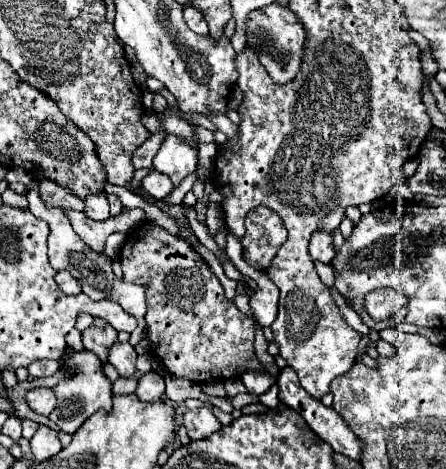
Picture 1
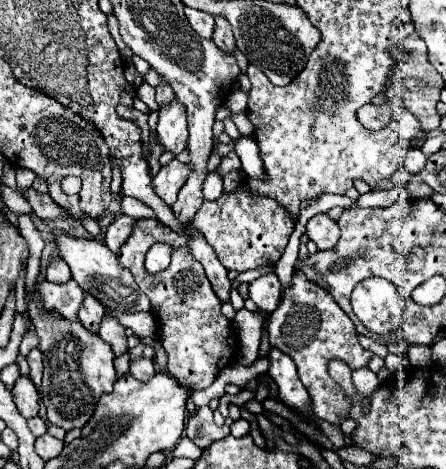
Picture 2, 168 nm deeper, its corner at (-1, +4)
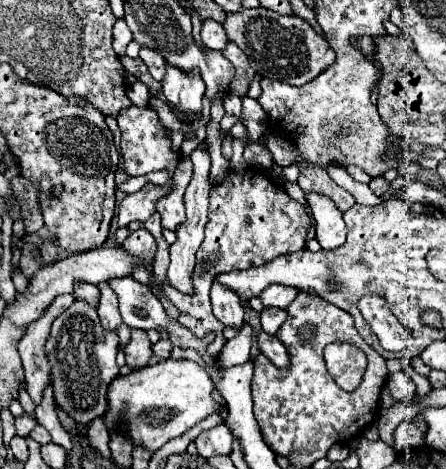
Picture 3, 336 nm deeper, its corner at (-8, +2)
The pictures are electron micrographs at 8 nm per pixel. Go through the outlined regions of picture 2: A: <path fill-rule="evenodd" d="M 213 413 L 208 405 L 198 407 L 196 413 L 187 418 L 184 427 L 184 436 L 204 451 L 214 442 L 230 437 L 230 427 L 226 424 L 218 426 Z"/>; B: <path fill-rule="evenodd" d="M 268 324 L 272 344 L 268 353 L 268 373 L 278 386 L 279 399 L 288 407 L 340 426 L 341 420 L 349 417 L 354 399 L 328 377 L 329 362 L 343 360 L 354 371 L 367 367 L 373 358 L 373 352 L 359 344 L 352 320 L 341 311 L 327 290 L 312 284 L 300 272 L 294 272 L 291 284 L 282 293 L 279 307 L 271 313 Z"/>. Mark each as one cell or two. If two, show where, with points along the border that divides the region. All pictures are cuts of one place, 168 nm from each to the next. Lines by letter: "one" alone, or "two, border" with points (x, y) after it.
A: one
B: two, border (271, 345), (281, 349), (294, 363), (298, 377), (309, 396), (309, 410), (314, 416)

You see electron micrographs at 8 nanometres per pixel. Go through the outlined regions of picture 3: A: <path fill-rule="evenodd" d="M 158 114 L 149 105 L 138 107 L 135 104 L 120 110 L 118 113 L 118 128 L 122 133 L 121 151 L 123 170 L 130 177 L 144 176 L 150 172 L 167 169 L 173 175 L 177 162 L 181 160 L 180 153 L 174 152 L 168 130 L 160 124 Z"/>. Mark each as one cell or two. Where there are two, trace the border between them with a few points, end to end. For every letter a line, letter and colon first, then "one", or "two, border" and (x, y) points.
A: one

